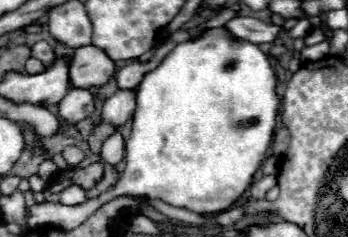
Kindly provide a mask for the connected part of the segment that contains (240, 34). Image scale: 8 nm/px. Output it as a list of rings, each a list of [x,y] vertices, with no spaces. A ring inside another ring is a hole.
[[[234,17],[224,25],[224,29],[232,37],[250,41],[250,43],[270,43],[278,37],[278,31],[280,31],[280,27],[266,25],[264,21],[254,17]]]

